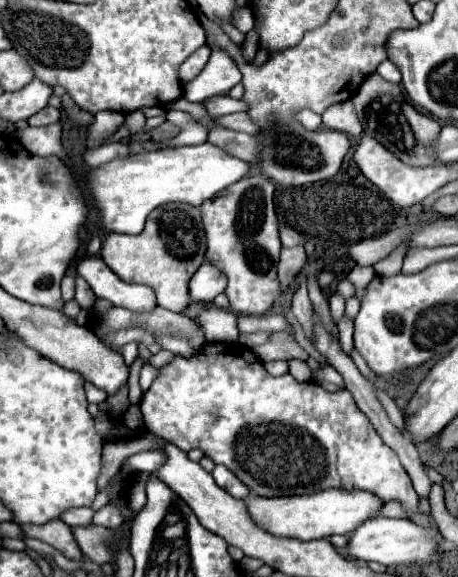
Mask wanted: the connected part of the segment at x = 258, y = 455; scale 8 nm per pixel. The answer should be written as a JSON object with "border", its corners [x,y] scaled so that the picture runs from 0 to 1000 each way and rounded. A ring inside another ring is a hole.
{"border":[[[448,596],[439,610],[421,620],[386,617],[373,631],[352,638],[347,655],[330,666],[330,672],[312,683],[303,700],[312,714],[312,728],[325,749],[338,756],[391,773],[413,783],[417,776],[439,776],[448,790],[456,790],[469,804],[491,804],[526,835],[535,835],[561,860],[635,860],[635,856],[683,856],[710,846],[745,846],[745,828],[736,818],[736,766],[740,759],[762,759],[762,742],[784,742],[784,752],[797,756],[797,790],[823,794],[823,818],[858,815],[858,849],[854,849],[854,821],[823,821],[823,849],[819,853],[836,870],[871,867],[902,905],[919,905],[910,891],[915,860],[897,846],[897,828],[880,818],[871,794],[836,763],[823,756],[819,742],[793,714],[784,714],[766,679],[736,676],[714,679],[697,666],[683,662],[648,662],[635,648],[618,648],[596,655],[579,645],[574,631],[557,614],[522,596]]]}

